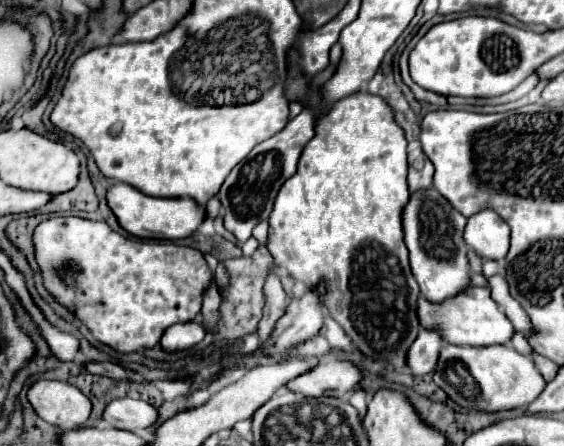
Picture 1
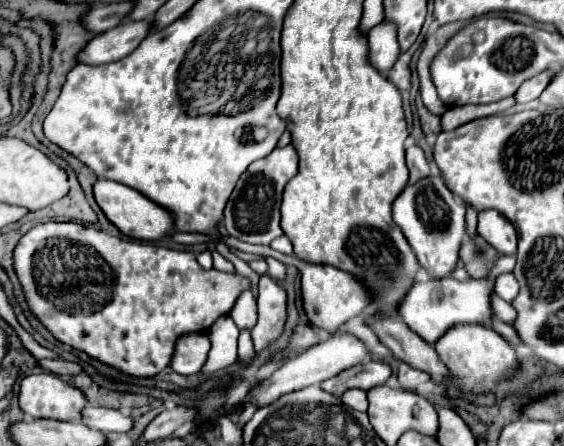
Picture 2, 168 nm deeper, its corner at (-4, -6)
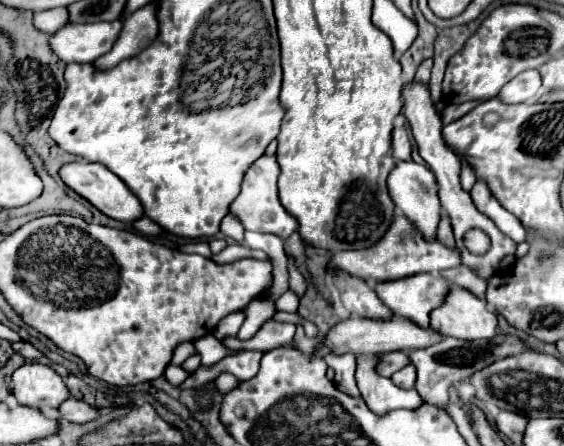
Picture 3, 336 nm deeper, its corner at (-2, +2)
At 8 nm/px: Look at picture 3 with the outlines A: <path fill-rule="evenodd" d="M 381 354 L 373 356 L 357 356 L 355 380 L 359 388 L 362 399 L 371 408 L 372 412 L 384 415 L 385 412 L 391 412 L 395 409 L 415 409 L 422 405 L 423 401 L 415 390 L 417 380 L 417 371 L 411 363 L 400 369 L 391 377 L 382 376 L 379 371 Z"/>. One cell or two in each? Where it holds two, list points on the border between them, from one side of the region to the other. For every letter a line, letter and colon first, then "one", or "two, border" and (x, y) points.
A: two, border (391, 377), (402, 388), (414, 388)

